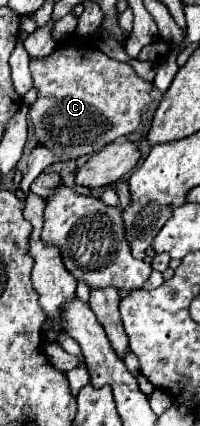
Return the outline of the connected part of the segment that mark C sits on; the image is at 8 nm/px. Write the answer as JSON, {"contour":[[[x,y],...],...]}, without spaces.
{"contour":[[[91,41],[89,45],[59,45],[55,53],[51,53],[47,59],[33,59],[31,61],[31,75],[33,75],[33,85],[39,91],[37,101],[29,107],[29,121],[35,129],[35,135],[39,143],[57,155],[61,155],[65,161],[77,159],[93,149],[103,149],[105,145],[113,143],[115,139],[133,133],[139,123],[141,123],[141,111],[147,103],[153,101],[153,83],[141,79],[131,65],[115,61],[107,57],[105,53],[97,51]]]}

